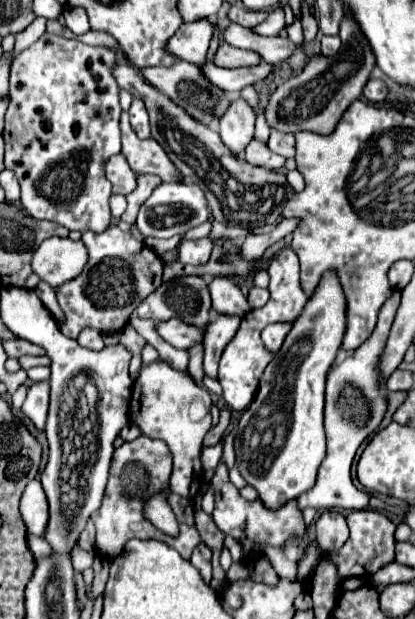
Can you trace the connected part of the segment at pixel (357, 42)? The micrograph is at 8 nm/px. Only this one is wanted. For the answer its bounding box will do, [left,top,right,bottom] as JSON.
[264,19,374,135]

